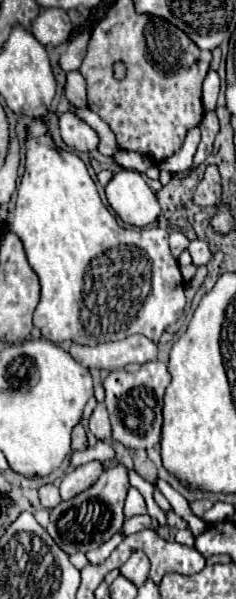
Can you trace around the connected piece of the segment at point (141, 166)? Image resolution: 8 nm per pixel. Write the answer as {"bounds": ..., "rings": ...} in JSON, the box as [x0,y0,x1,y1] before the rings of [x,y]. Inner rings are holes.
{"bounds":[112,152,148,172],"rings":[[[116,152],[112,154],[112,160],[120,168],[134,168],[138,172],[146,172],[148,168],[148,160],[144,160],[144,156],[136,156],[136,152]]]}

